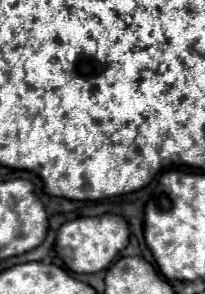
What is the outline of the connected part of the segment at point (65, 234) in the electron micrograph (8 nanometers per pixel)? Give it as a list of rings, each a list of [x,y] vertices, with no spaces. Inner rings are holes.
[[[102,214],[102,216],[84,216],[70,222],[64,222],[56,236],[56,252],[64,260],[66,268],[78,274],[100,272],[110,266],[110,262],[118,256],[120,250],[128,246],[128,224],[124,218],[116,214]]]

